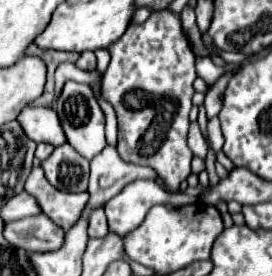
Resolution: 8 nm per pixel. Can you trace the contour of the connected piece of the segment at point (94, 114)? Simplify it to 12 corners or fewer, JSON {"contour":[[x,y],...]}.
{"contour":[[86,83],[56,103],[66,141],[90,161],[104,147],[104,113]]}

